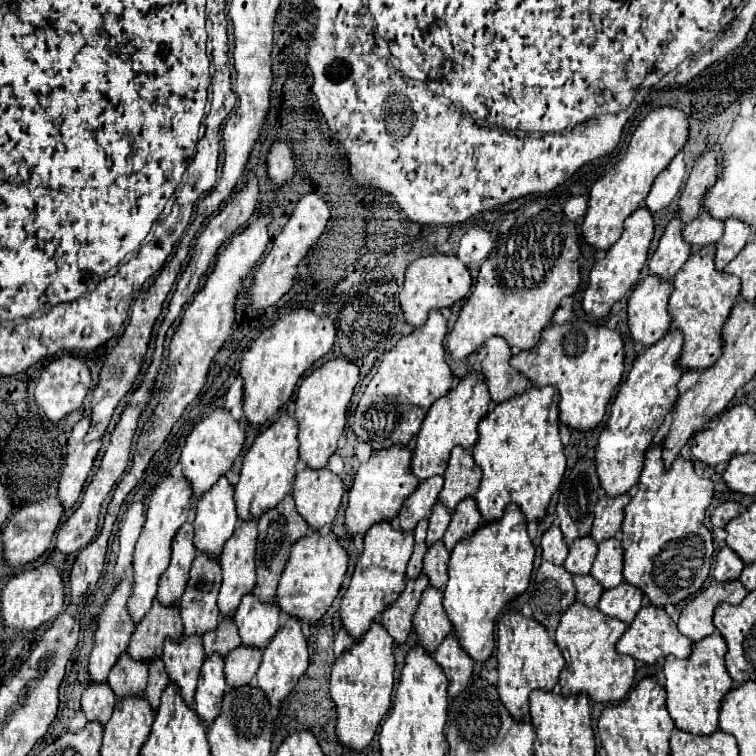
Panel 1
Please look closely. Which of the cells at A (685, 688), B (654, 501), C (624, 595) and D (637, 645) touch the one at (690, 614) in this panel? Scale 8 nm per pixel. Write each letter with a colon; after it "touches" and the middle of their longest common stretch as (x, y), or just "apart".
A: touches (705, 637)
B: touches (691, 597)
C: apart
D: touches (683, 634)

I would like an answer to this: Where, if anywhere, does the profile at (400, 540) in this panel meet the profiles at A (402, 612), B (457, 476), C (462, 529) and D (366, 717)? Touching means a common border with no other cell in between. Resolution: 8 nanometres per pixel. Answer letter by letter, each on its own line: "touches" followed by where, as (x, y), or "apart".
A: touches (394, 600)
B: apart
C: apart
D: touches (368, 628)

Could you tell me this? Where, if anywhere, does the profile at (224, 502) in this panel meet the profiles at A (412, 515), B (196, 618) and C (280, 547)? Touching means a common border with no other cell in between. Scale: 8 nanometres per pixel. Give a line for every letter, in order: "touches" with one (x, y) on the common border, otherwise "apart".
A: apart
B: touches (207, 553)
C: apart

